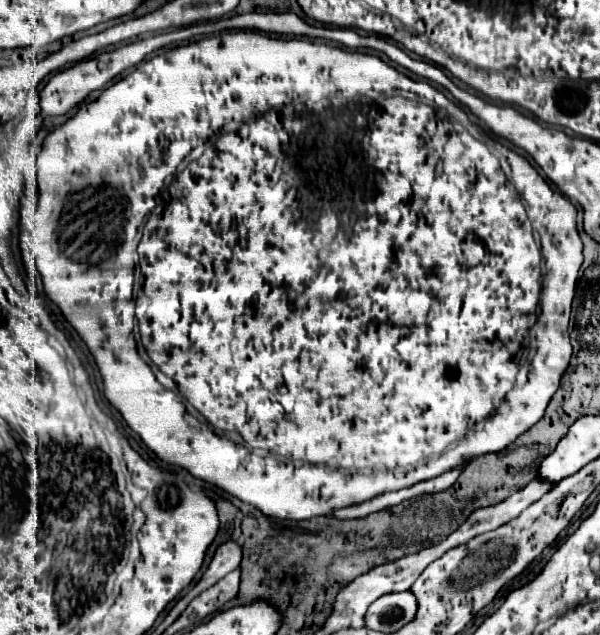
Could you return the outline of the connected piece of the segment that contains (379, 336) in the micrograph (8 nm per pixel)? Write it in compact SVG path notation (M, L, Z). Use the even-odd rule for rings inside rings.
M250 30L220 32L200 42L166 50L146 60L126 78L114 82L94 102L78 106L72 118L44 138L36 158L36 182L36 208L26 212L20 208L20 248L24 256L30 256L36 264L46 296L62 310L64 318L86 342L102 374L108 402L160 460L188 470L192 476L222 488L270 518L308 520L328 516L334 510L362 504L384 492L414 486L446 470L464 466L478 456L504 450L538 422L538 410L540 418L544 416L572 356L568 320L578 270L584 260L582 240L576 228L576 207L560 192L552 190L526 158L472 124L462 108L440 90L426 80L404 76L372 54L298 38L272 38ZM198 146L204 146L202 156L190 160L192 150ZM491 147L495 147L495 154ZM532 212L536 212L534 221L529 217ZM94 266L100 266L102 338L90 334L90 326L86 326L86 306L78 306L82 290L86 290L86 286L82 286L82 274L90 276ZM135 302L142 344L152 362L174 380L178 394L166 390L138 354L133 334ZM526 334L530 334L532 360L526 358ZM524 366L528 366L526 382L516 384ZM262 390L270 394L270 402L266 402ZM184 400L188 400L202 418L192 416Z

